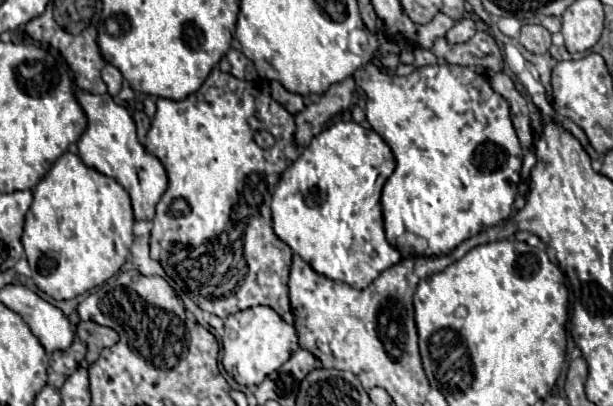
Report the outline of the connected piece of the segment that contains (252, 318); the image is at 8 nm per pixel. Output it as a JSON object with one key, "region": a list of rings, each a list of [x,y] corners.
{"region":[[[250,307],[240,313],[234,313],[226,319],[224,325],[224,357],[222,365],[224,369],[240,383],[240,385],[260,385],[266,375],[276,371],[290,355],[298,349],[298,335],[296,329],[286,323],[274,309],[270,307]]]}

